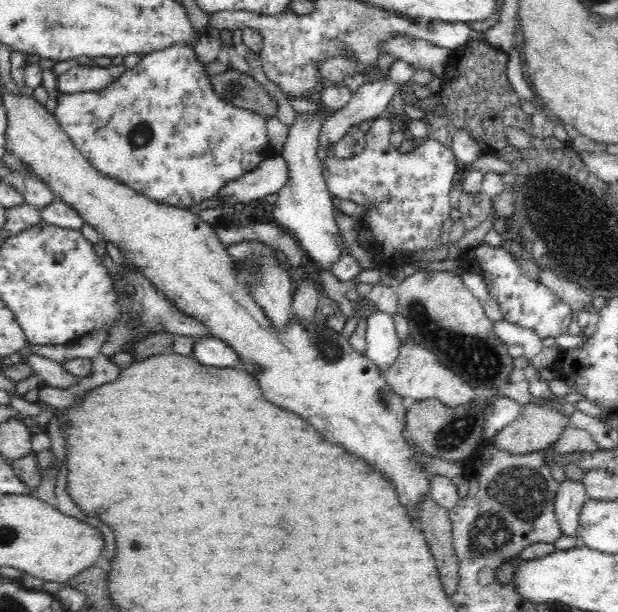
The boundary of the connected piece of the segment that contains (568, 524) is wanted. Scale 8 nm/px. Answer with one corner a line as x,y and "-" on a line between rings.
566,479
559,484
554,501
554,512
562,535
576,539
574,545
576,548
584,546
577,531
579,531
579,517
581,517
579,513
587,501
588,495
582,482

